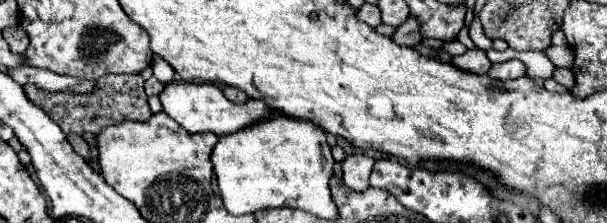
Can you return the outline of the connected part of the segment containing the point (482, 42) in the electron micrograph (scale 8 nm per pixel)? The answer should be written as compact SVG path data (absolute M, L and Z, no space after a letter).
M472 21L469 28L469 36L472 42L482 48L482 50L488 50L492 46L492 40L484 36L484 31L480 21Z

